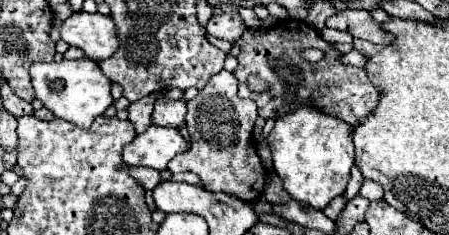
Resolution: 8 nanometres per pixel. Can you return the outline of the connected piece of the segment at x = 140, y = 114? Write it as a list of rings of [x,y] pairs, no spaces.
[[[162,94],[160,96],[144,96],[142,100],[138,102],[132,102],[130,108],[128,108],[128,120],[134,124],[136,132],[146,132],[150,126],[152,126],[152,110],[154,110],[154,104],[158,98],[164,98]]]

